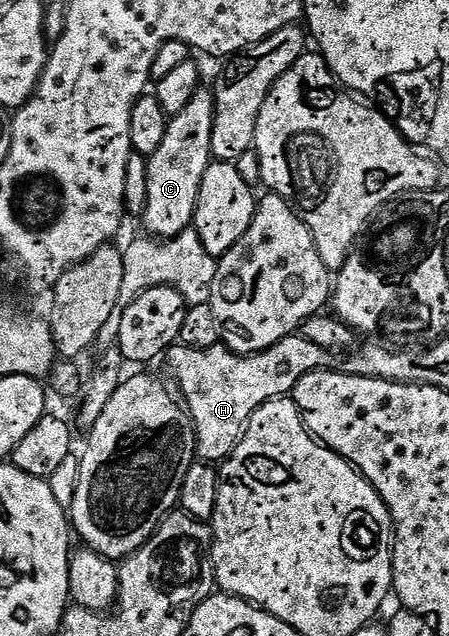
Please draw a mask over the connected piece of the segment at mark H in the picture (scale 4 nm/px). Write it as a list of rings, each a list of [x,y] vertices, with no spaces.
[[[291,336],[280,340],[275,346],[269,346],[267,350],[261,350],[258,354],[236,354],[233,350],[227,350],[222,344],[207,350],[194,350],[190,346],[175,344],[168,351],[169,358],[170,370],[174,373],[179,388],[182,389],[181,401],[194,422],[194,431],[198,433],[197,457],[207,464],[221,464],[242,443],[250,417],[265,402],[271,402],[273,398],[287,397],[305,374],[329,367],[332,354],[331,351],[312,344],[306,338]]]

